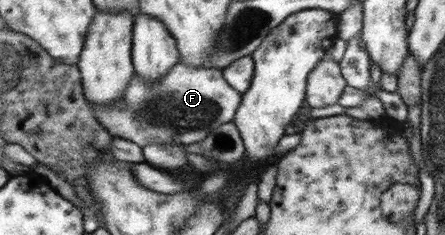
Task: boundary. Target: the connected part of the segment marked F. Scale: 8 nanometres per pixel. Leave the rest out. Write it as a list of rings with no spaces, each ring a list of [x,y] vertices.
[[[178,62],[156,83],[146,83],[146,81],[142,81],[142,77],[138,73],[134,73],[126,87],[122,101],[115,107],[107,106],[98,109],[95,117],[113,137],[122,137],[132,141],[135,145],[140,145],[140,148],[144,148],[154,141],[164,144],[189,145],[202,141],[212,129],[232,122],[241,102],[242,94],[226,82],[222,69],[192,67],[192,65]]]

